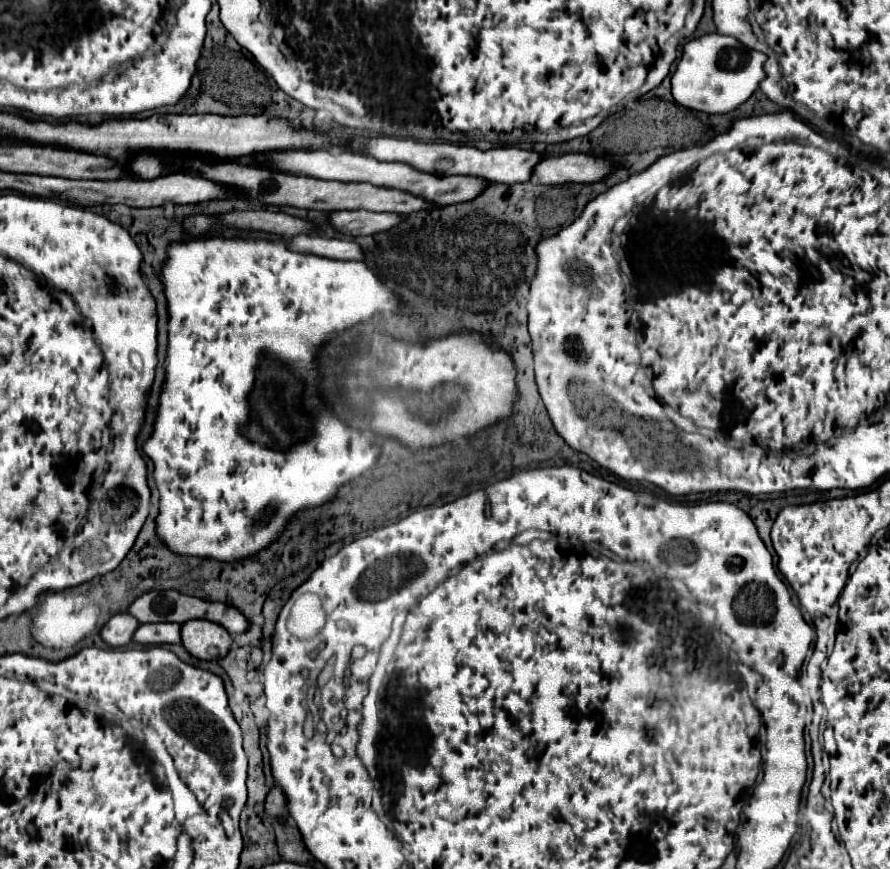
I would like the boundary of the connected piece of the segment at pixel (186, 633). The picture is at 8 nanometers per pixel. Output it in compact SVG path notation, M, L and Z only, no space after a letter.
M188 621L182 623L182 645L198 659L222 659L234 645L232 635L210 621Z

